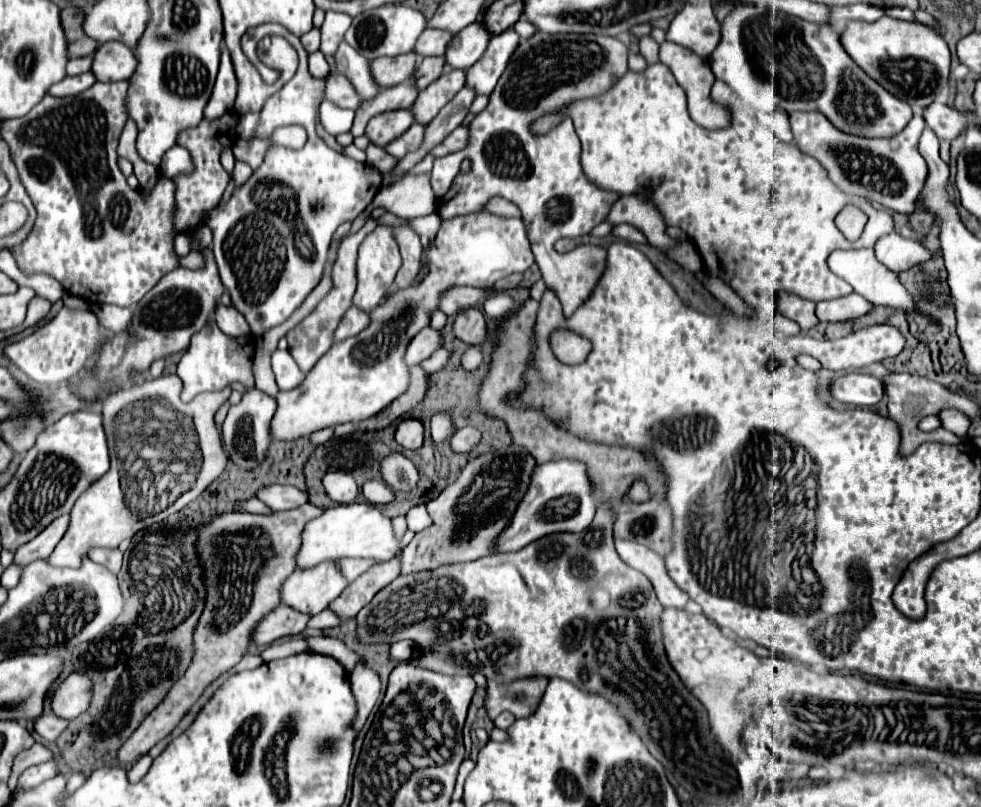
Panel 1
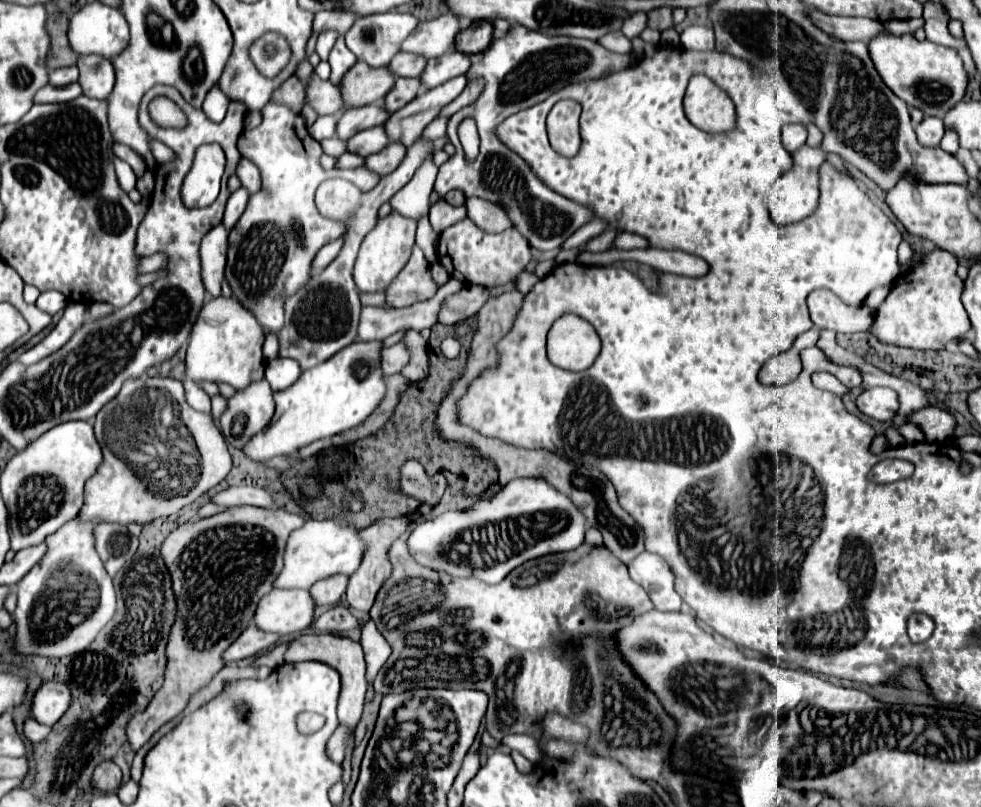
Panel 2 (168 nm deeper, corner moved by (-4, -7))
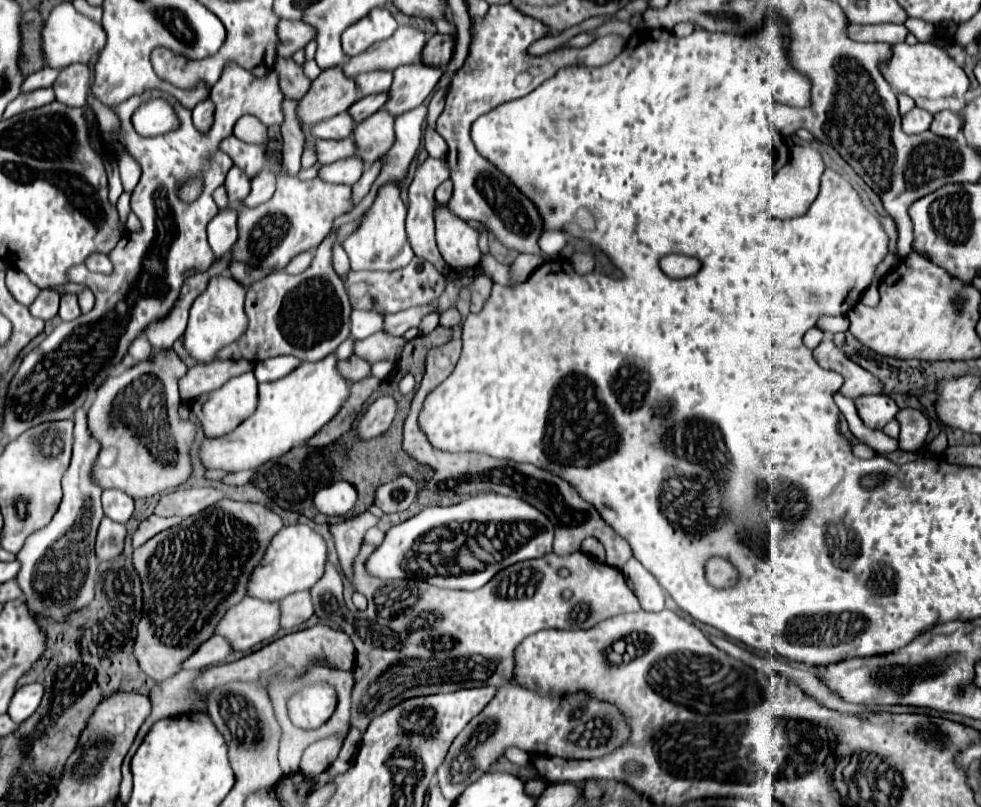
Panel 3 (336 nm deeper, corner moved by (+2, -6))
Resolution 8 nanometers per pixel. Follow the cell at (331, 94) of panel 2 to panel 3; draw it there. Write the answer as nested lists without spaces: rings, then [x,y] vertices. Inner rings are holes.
[[[277,59],[275,71],[279,71],[279,85],[283,87],[283,95],[293,101],[301,101],[307,91],[311,89],[311,79],[303,73],[303,67],[297,65],[293,59]]]

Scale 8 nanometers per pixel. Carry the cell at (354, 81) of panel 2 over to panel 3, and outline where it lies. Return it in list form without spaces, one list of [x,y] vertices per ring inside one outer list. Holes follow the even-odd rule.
[[[341,67],[325,69],[311,85],[311,91],[299,103],[299,121],[315,125],[347,111],[359,97],[359,87],[353,77],[347,77]]]

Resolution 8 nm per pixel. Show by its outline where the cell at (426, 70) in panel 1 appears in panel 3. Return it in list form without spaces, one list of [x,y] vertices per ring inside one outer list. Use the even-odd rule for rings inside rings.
[[[389,93],[367,95],[367,97],[359,99],[359,101],[349,109],[349,113],[351,113],[351,117],[353,117],[357,123],[361,123],[363,119],[367,119],[367,117],[373,115],[375,111],[379,111],[379,109],[387,103],[387,99],[389,99]]]

